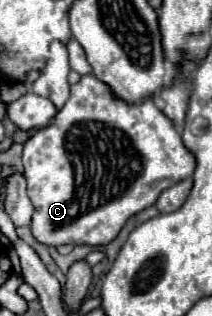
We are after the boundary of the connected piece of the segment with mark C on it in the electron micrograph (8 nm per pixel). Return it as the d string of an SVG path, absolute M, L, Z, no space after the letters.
M83 75L79 83L71 85L71 97L55 115L53 125L39 129L23 145L23 165L27 193L35 207L31 231L37 241L51 247L65 243L107 245L119 235L129 217L151 207L171 185L191 177L195 171L195 157L183 145L173 121L155 107L153 99L141 105L127 105L95 75Z

